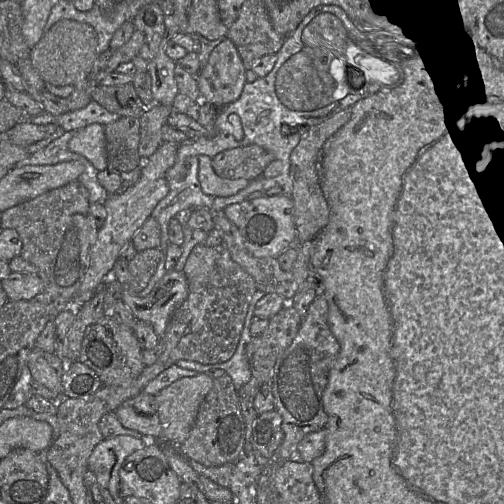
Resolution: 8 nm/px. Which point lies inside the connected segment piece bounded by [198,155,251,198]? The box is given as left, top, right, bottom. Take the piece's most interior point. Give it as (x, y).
(212, 184)

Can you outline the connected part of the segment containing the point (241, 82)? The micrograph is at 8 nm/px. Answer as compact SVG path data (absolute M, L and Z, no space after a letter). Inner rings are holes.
M226 36L213 49L199 73L202 101L221 109L238 100L247 83L246 71L237 44Z

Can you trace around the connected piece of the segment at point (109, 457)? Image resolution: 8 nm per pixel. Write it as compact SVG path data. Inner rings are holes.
M119 435L112 438L103 439L93 450L89 458L89 469L95 474L97 482L99 485L107 489L113 498L117 497L117 491L120 488L120 469L125 461L125 459L137 450L141 450L148 444L148 439L136 438L127 435Z

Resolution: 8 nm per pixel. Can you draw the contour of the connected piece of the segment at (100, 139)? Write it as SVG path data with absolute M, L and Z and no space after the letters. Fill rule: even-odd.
M93 123L79 130L68 143L69 150L82 155L102 171L108 167L105 125Z

